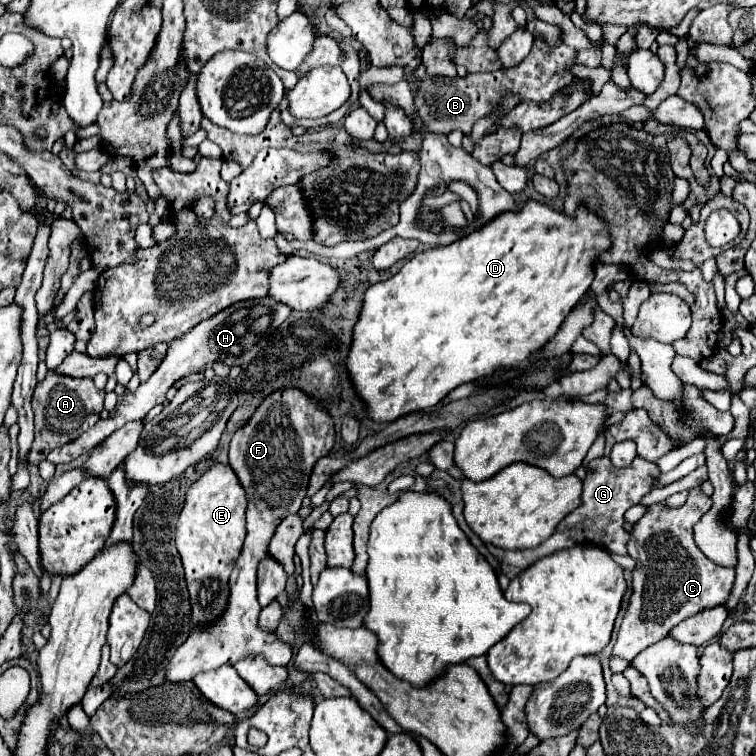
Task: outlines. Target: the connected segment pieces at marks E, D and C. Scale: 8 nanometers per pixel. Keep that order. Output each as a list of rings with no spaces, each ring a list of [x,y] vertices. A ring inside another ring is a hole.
[[[211,465],[185,495],[185,505],[177,521],[177,549],[185,567],[187,587],[193,605],[193,625],[215,621],[229,597],[229,575],[245,541],[245,491],[229,465]]]
[[[527,199],[521,209],[517,213],[507,211],[501,213],[497,219],[491,219],[489,223],[485,223],[485,227],[469,233],[463,239],[457,239],[457,243],[445,245],[445,247],[431,247],[423,253],[413,255],[409,261],[405,261],[405,265],[399,269],[399,273],[395,273],[393,277],[379,281],[375,285],[371,285],[365,291],[365,299],[363,299],[363,309],[361,309],[361,317],[357,321],[357,327],[353,329],[353,345],[347,357],[347,369],[351,375],[351,381],[357,389],[357,393],[361,395],[361,399],[367,405],[369,417],[383,423],[383,421],[395,421],[411,411],[417,409],[425,409],[425,407],[433,407],[435,403],[439,403],[451,389],[455,389],[461,383],[467,381],[475,381],[481,379],[483,375],[491,375],[497,367],[515,367],[521,361],[529,359],[533,353],[537,353],[561,327],[561,323],[565,321],[565,317],[569,315],[571,307],[589,291],[593,277],[595,277],[595,263],[601,257],[601,251],[609,249],[609,235],[605,235],[605,231],[601,231],[601,219],[597,219],[597,215],[593,215],[593,211],[581,203],[575,211],[575,215],[567,215],[563,211],[553,209],[547,203],[539,203],[535,199]]]
[[[689,491],[683,507],[669,509],[663,503],[651,505],[647,513],[635,523],[629,555],[637,561],[633,569],[633,595],[629,609],[619,627],[619,637],[613,647],[613,657],[635,659],[645,647],[661,641],[671,627],[683,619],[715,605],[723,605],[731,593],[735,571],[709,563],[693,541],[693,525],[711,507],[711,499],[699,491]]]

